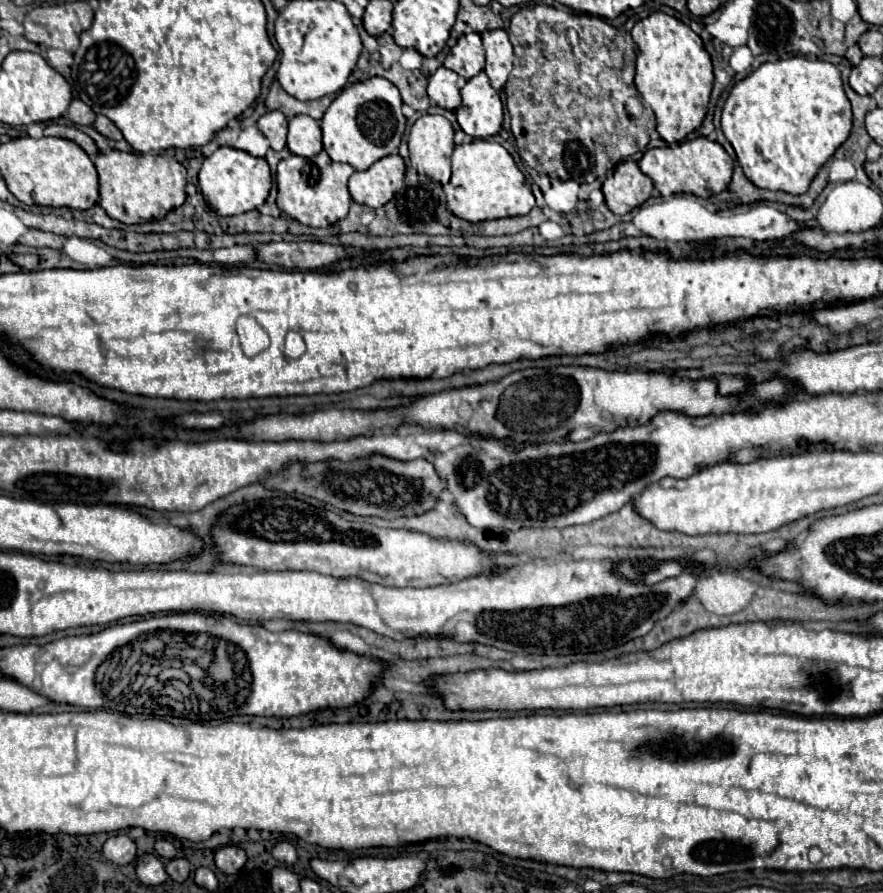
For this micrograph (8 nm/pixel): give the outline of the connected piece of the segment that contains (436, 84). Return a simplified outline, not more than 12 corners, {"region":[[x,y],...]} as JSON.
{"region":[[446,67],[428,79],[428,97],[448,111],[460,107],[466,79]]}

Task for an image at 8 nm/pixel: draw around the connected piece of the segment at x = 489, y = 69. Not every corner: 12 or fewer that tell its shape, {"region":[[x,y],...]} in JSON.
{"region":[[504,29],[484,31],[484,73],[502,89],[514,63]]}

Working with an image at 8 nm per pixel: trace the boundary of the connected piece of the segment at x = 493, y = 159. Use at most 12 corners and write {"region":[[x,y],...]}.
{"region":[[461,129],[447,208],[460,219],[528,215],[534,195],[512,155]]}

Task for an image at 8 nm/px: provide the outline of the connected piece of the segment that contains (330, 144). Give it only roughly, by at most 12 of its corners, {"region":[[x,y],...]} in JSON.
{"region":[[394,83],[340,91],[320,119],[324,151],[356,171],[398,153]]}

